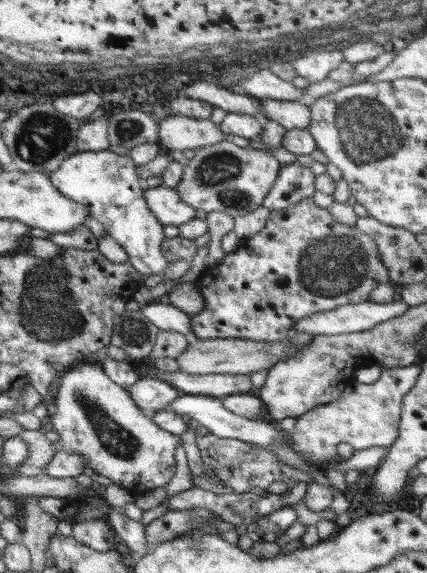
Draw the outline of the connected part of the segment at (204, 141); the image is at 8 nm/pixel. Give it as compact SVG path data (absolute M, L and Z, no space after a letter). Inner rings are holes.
M172 113L160 123L160 128L161 143L171 151L197 151L226 141L220 124L211 118L202 120Z

